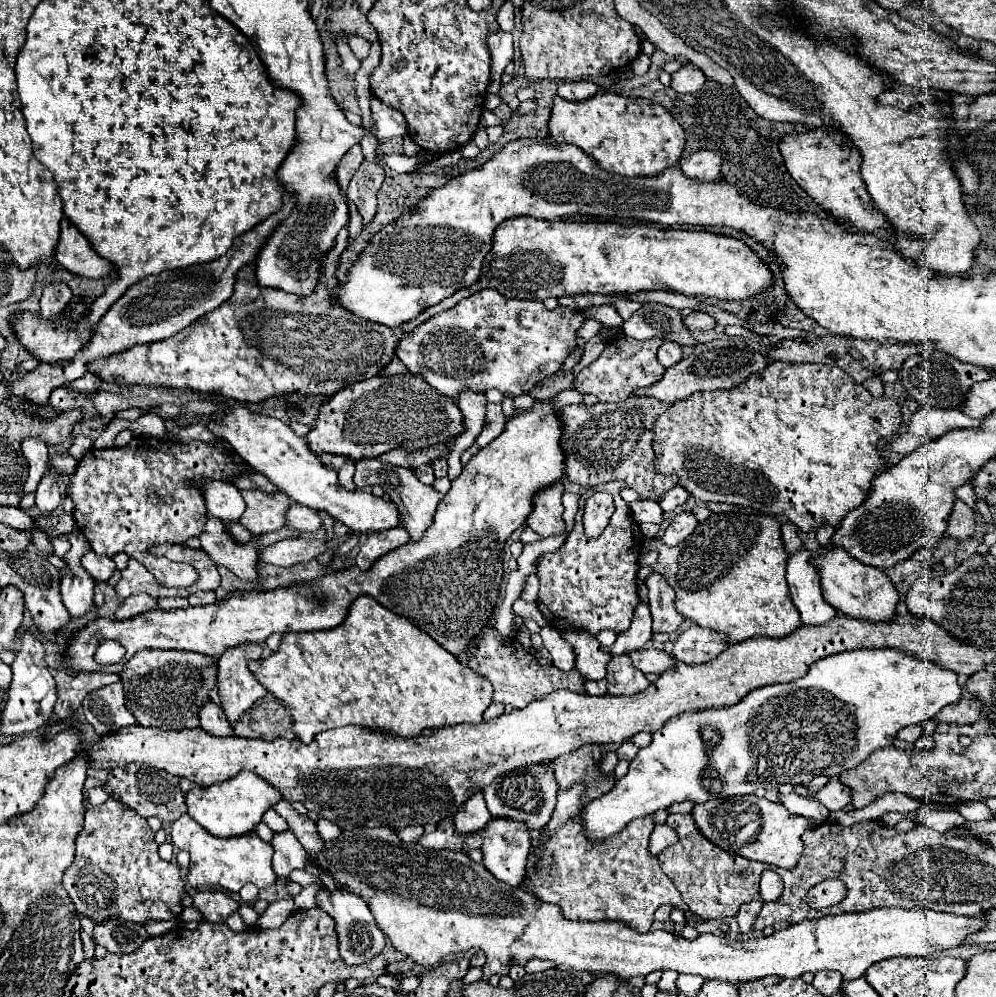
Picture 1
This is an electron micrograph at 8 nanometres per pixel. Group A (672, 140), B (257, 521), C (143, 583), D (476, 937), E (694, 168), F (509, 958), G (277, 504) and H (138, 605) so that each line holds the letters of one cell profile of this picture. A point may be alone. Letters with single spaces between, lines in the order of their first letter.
A
B G
C
D F
E
H

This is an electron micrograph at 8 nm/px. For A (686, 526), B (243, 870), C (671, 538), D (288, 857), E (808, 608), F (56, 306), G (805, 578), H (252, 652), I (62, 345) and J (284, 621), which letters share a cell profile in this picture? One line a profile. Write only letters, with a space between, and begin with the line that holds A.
A C
B
D
E G
F
H
I
J

